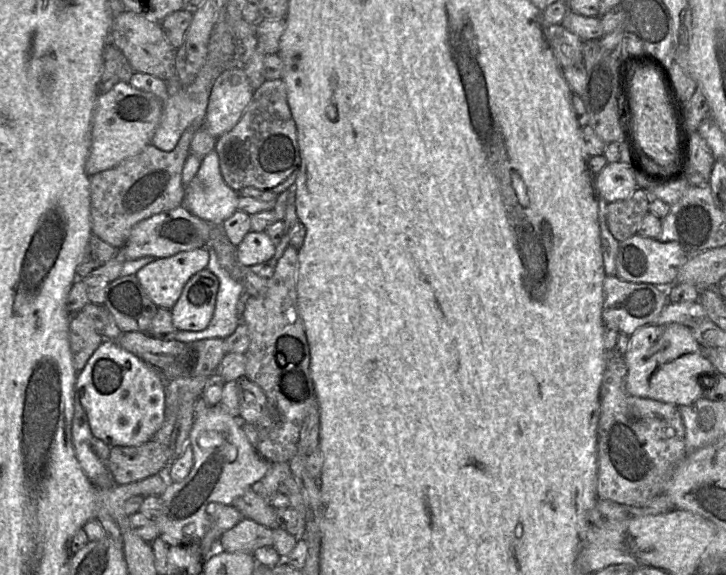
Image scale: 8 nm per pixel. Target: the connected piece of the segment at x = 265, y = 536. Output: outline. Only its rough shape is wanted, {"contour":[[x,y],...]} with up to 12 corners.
{"contour":[[244,517],[218,549],[254,554],[272,545],[273,529]]}

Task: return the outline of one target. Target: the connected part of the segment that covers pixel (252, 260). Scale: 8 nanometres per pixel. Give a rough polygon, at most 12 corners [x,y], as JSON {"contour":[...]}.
{"contour":[[250,231],[236,247],[240,264],[270,260],[276,247],[265,231]]}

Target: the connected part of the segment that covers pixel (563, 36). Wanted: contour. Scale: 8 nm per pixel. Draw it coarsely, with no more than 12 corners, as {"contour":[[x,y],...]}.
{"contour":[[561,24],[544,35],[561,68],[583,61],[583,40]]}

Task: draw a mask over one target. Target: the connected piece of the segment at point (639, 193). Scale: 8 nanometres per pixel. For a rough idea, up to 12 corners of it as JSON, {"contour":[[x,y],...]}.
{"contour":[[647,191],[608,203],[608,228],[619,242],[638,233],[649,213]]}

